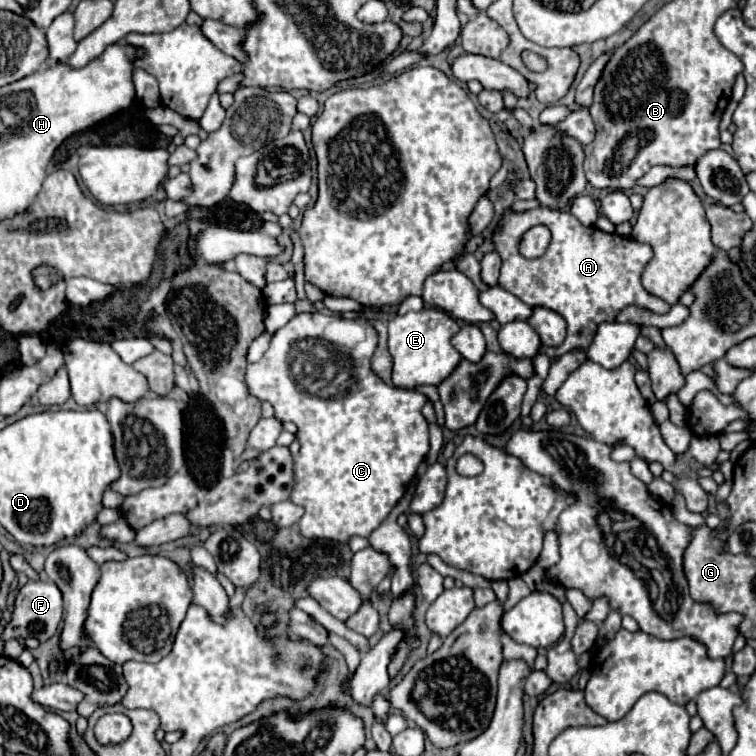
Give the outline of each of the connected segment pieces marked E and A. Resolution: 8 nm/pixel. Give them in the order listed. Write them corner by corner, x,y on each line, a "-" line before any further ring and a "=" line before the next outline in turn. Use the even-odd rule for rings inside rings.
422,308
420,312
408,312
394,316
388,322
388,350
392,354
392,382
394,386
414,388
420,384
438,386
460,362
460,352
450,344
452,336
460,330
458,322
446,312
436,308
=
534,208
522,214
514,214
508,210
500,232
496,232
492,240
496,244
496,252
502,256
498,284
528,306
544,306
562,314
568,324
564,342
556,348
544,348
550,358
558,358
574,348
586,350
598,324
614,322
616,314
630,304
648,308
658,314
670,310
670,304
646,292
640,284
642,272
652,258
652,248
648,244
640,244
618,234
606,234
598,228
586,228
570,212
-
538,224
550,230
550,246
542,258
522,258
518,252
522,234

